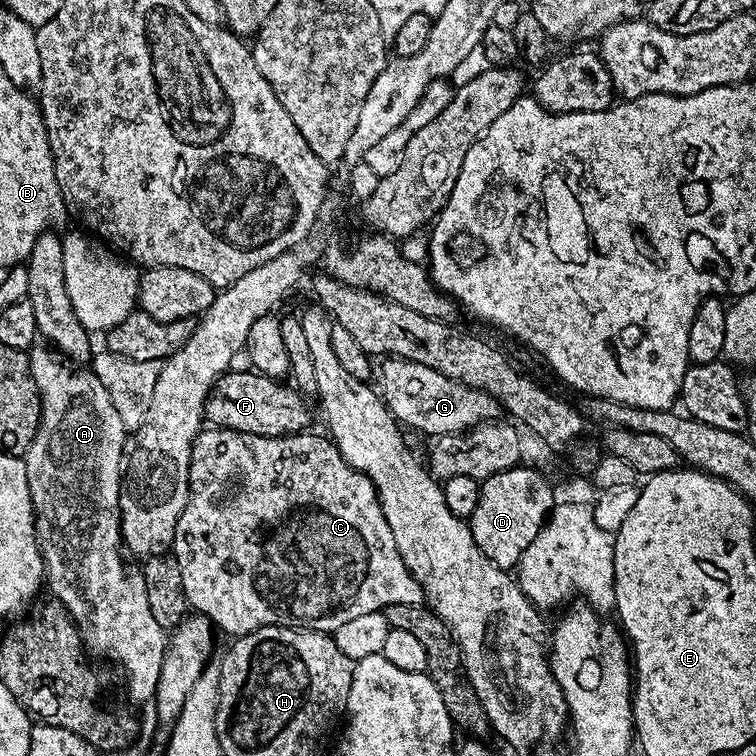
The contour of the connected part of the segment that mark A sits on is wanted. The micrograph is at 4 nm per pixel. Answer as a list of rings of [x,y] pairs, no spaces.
[[[36,346],[28,352],[30,362],[30,374],[34,374],[36,387],[40,394],[40,425],[34,434],[34,442],[30,442],[28,451],[24,453],[22,459],[26,466],[26,482],[30,490],[30,502],[32,512],[36,516],[36,540],[40,543],[40,553],[44,559],[44,579],[46,588],[58,602],[66,606],[68,613],[72,615],[72,621],[76,624],[76,629],[80,631],[80,640],[85,649],[101,652],[104,656],[109,656],[112,660],[117,660],[124,667],[124,676],[128,679],[128,696],[132,700],[151,701],[156,694],[158,678],[162,674],[162,662],[164,661],[164,649],[168,646],[169,637],[162,626],[158,626],[154,613],[150,611],[150,601],[146,599],[146,582],[139,571],[131,572],[124,565],[125,553],[122,551],[122,541],[120,539],[120,459],[126,433],[122,426],[122,418],[118,418],[118,410],[114,410],[114,402],[110,402],[110,394],[106,394],[106,386],[87,367],[77,366],[69,362],[59,352],[51,347]]]

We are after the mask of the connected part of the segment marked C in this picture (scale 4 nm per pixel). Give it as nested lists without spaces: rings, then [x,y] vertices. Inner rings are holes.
[[[213,427],[211,430],[201,430],[192,444],[192,461],[188,475],[188,501],[174,526],[174,538],[170,545],[171,555],[178,562],[178,570],[182,570],[182,586],[186,590],[189,605],[197,613],[208,617],[217,629],[229,632],[229,637],[245,636],[259,628],[281,624],[284,628],[298,628],[314,632],[336,634],[343,624],[359,622],[362,614],[383,612],[391,604],[425,603],[424,592],[420,583],[410,574],[406,562],[402,562],[402,554],[398,554],[398,546],[394,546],[394,534],[390,534],[390,526],[382,514],[380,499],[376,487],[358,470],[354,470],[342,458],[335,444],[327,435],[315,436],[312,430],[295,432],[293,436],[248,436],[243,432],[230,432]],[[244,440],[248,442],[248,452],[244,449]],[[231,480],[245,480],[240,484],[240,492],[233,494],[229,500],[224,500],[224,487]]]

